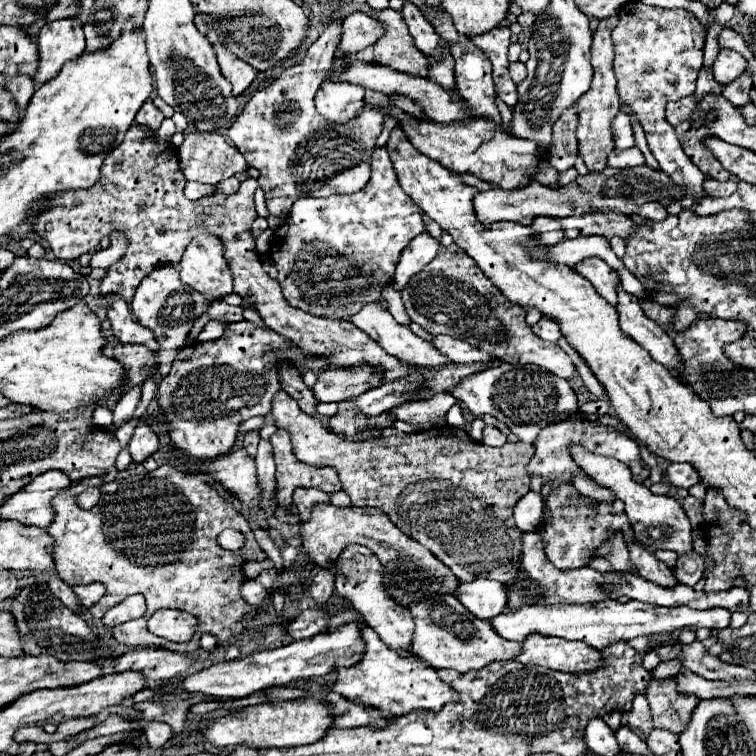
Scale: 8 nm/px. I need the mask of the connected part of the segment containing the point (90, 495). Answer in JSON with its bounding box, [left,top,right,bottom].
[78,488,98,508]

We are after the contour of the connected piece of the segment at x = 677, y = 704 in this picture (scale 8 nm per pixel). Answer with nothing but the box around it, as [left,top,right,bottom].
[646,678,698,736]

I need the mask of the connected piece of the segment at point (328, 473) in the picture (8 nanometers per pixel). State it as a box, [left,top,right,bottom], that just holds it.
[274,430,340,512]

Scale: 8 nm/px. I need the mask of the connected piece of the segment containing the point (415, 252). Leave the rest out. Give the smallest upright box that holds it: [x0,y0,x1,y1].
[394,232,440,290]

